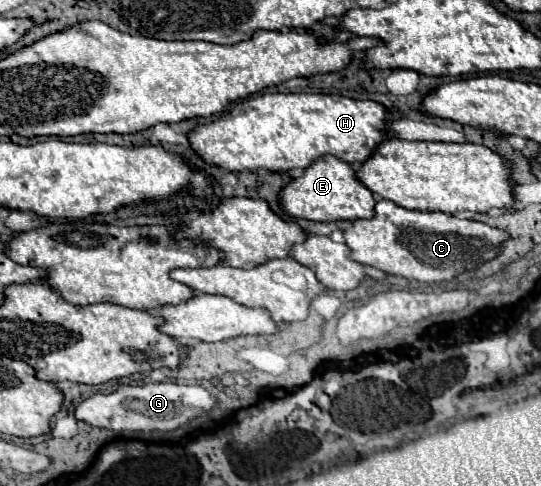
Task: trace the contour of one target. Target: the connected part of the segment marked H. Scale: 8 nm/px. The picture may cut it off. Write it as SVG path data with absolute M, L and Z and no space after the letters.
M258 94L236 102L226 114L208 124L200 124L188 132L192 152L210 166L230 172L254 172L258 168L270 172L304 170L314 160L332 154L342 162L360 164L386 138L386 108L370 100L352 100L338 94Z

